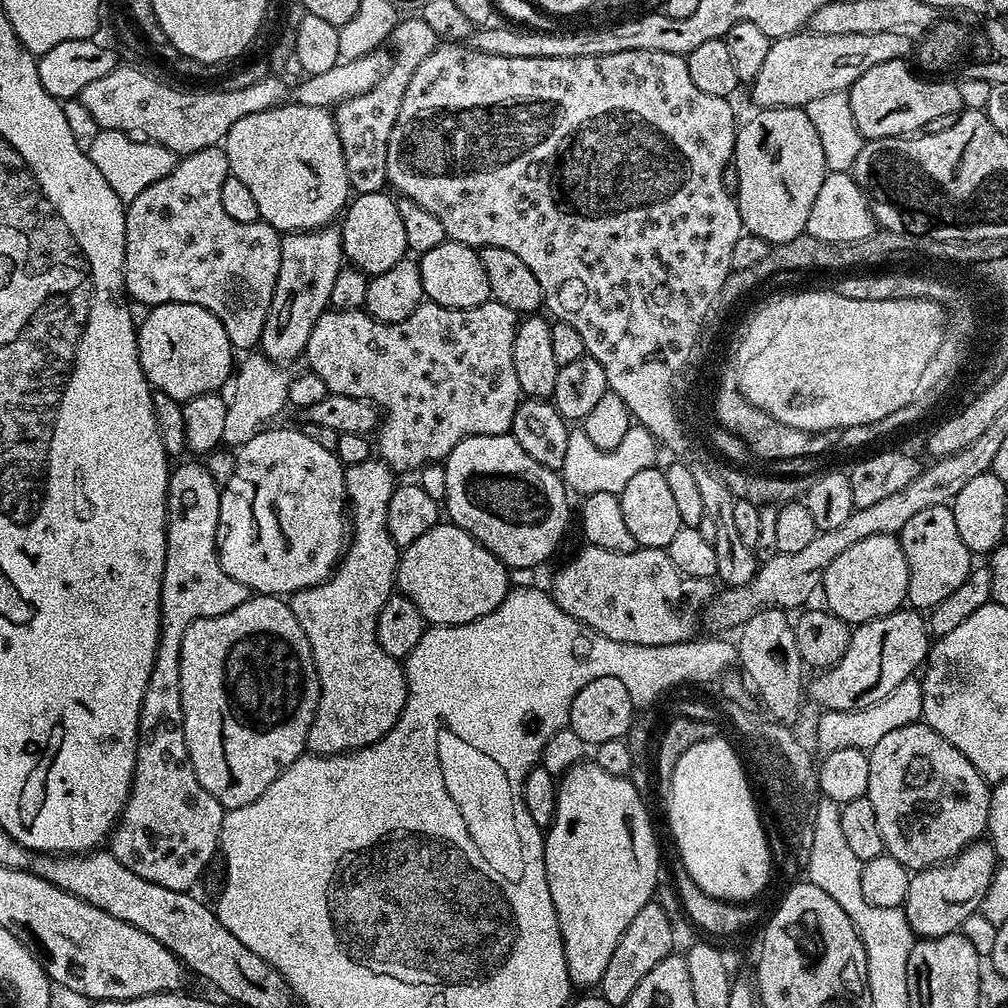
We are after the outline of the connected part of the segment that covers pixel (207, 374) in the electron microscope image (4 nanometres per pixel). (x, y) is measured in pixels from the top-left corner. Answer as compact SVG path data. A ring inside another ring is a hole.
M158 304L136 334L144 377L153 389L178 401L220 392L234 372L234 349L222 322L197 304Z

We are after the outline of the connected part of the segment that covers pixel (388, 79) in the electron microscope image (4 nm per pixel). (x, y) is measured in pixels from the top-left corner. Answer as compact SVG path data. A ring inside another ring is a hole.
M419 18L401 19L393 30L391 43L396 43L394 66L390 67L377 85L361 96L344 100L335 105L334 119L338 138L342 142L342 154L346 162L348 186L353 193L370 194L383 192L388 184L386 174L386 146L390 142L390 130L394 130L398 90L403 90L410 82L411 71L433 52L438 43L436 35Z

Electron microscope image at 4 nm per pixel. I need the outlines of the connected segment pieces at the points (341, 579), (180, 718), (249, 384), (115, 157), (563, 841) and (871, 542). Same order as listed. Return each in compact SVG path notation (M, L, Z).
M371 458L345 467L344 494L347 507L351 512L350 539L347 541L339 564L336 565L332 575L327 580L323 580L322 583L316 584L312 588L303 588L302 590L291 593L290 596L292 613L294 614L294 618L298 618L298 626L302 626L302 630L310 642L310 650L314 654L314 662L316 663L316 673L320 679L320 701L316 707L316 717L312 719L312 725L308 731L308 743L306 745L307 751L314 756L339 756L346 752L355 752L357 748L365 748L374 742L378 742L398 722L398 718L402 714L404 703L408 697L408 680L404 676L401 661L394 659L390 654L386 654L386 650L382 650L382 646L376 637L378 614L382 610L382 606L387 602L388 597L393 595L396 582L396 567L400 561L401 554L401 549L397 548L394 541L390 538L390 530L386 526L386 510L390 506L390 498L394 494L397 483L397 477L394 475L392 469L379 458Z
M207 463L200 464L180 464L171 469L168 478L168 529L166 530L166 566L162 574L162 590L160 591L160 641L156 647L156 657L154 666L150 670L150 678L146 686L146 694L142 698L142 710L140 711L140 738L136 746L136 765L132 775L132 789L128 795L128 800L124 803L124 809L120 812L120 818L116 822L115 828L110 833L110 851L126 870L134 870L138 878L146 878L146 882L158 882L158 886L166 886L170 890L187 892L195 889L196 879L204 872L204 867L212 860L212 855L217 855L220 847L220 831L224 821L225 808L211 796L210 793L198 782L198 778L192 769L192 763L188 760L186 750L186 738L184 737L184 715L182 714L182 686L180 685L180 651L182 650L182 634L186 634L186 626L198 618L210 618L218 614L226 614L234 610L234 606L242 606L250 595L250 590L242 582L230 578L226 570L222 570L220 565L220 553L218 551L218 533L220 531L220 493L221 485L216 483L216 479L210 474Z
M260 352L249 353L242 364L237 365L233 380L232 387L234 390L232 396L230 395L230 403L226 412L225 421L225 433L223 435L224 444L230 448L238 448L241 444L249 441L259 433L263 427L268 423L271 423L272 418L276 417L283 408L287 407L288 394L289 394L289 382L291 375L285 373L275 361L270 360L267 356Z
M109 128L98 132L87 154L90 162L98 166L102 178L106 178L110 190L114 190L114 194L118 194L118 198L125 202L138 198L138 194L142 194L146 186L154 186L158 178L166 178L166 174L174 170L178 159L176 153L166 146L153 144L152 141L143 138L133 138L127 132Z
M579 762L573 764L559 777L556 786L556 813L552 819L552 825L546 829L544 838L544 865L546 866L546 882L550 886L550 898L554 902L554 910L558 918L558 930L562 934L562 946L566 954L566 966L572 979L573 985L580 990L592 990L597 987L606 974L606 965L610 963L610 957L614 955L614 946L626 934L626 926L634 922L634 914L642 910L642 906L653 903L656 892L656 883L660 880L660 848L656 845L656 832L652 829L652 820L648 817L648 808L640 797L638 789L632 785L633 781L626 776L606 774L602 766L594 762Z
M871 536L862 538L862 542L854 542L850 550L842 550L826 570L823 596L828 611L853 626L901 611L908 598L908 563L899 539L896 536Z

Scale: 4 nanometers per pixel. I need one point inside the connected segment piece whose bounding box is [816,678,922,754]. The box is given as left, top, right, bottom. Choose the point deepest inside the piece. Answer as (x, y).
(863, 728)

